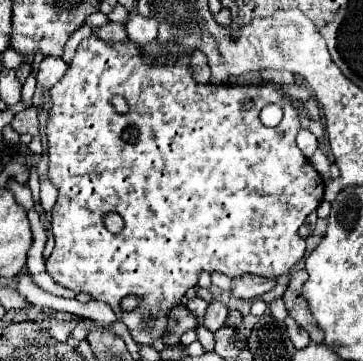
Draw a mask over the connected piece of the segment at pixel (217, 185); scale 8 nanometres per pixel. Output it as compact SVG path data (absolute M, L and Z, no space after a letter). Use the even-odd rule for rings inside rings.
M91 36L83 40L77 48L77 54L73 62L69 64L65 76L51 88L51 98L53 98L53 108L49 112L49 122L47 122L47 152L49 152L49 180L57 188L57 204L53 208L53 234L55 234L55 248L47 260L47 272L53 276L55 282L75 290L75 292L87 292L91 294L93 300L107 302L117 318L129 328L133 340L137 344L151 344L153 338L159 338L165 330L165 312L181 302L185 292L197 284L197 274L201 270L217 270L227 274L229 278L241 276L241 274L257 274L265 278L279 278L281 274L287 274L301 258L305 252L305 242L299 238L297 230L305 222L305 218L319 206L323 200L323 178L319 172L311 166L311 162L301 154L297 148L295 136L301 128L299 124L299 112L293 104L291 98L285 98L283 92L277 86L271 84L235 84L235 86L217 86L217 84L205 84L199 86L195 84L191 72L189 72L189 56L177 58L177 60L167 60L159 64L143 60L143 54L135 48L133 42L127 44L107 44L99 40L97 36ZM113 96L123 96L125 102L129 104L129 112L119 114L115 106L111 104ZM243 98L253 98L255 106L249 112L241 110L241 100ZM265 104L279 104L283 108L283 120L275 128L267 128L259 120L259 112ZM277 132L283 132L285 136L279 138ZM109 212L117 212L125 220L125 228L121 234L111 234L103 218ZM135 294L143 298L143 304L133 310L133 312L123 312L119 302L121 298Z

